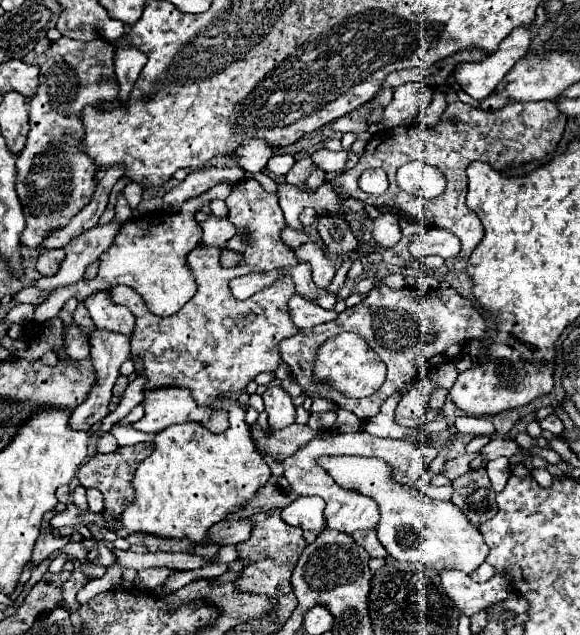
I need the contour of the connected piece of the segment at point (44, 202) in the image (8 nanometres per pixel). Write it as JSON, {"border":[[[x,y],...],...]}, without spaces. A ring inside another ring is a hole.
{"border":[[[61,36],[59,40],[51,42],[47,52],[37,56],[37,64],[41,68],[39,74],[39,88],[35,96],[29,100],[29,136],[25,148],[19,152],[17,158],[17,194],[23,204],[27,226],[21,236],[21,244],[29,250],[39,250],[41,242],[55,230],[67,226],[71,216],[79,212],[93,196],[95,192],[95,164],[89,156],[81,150],[81,136],[83,136],[83,124],[79,122],[79,114],[87,104],[103,104],[117,98],[117,82],[101,82],[103,76],[113,74],[113,56],[115,48],[107,40],[91,40],[91,42],[79,42],[71,40],[67,36]]]}

